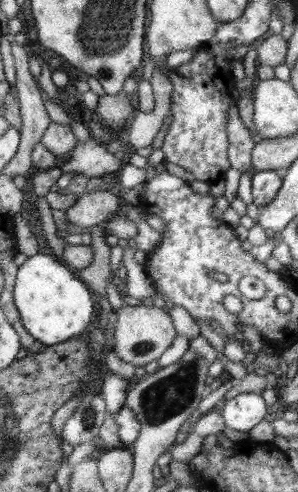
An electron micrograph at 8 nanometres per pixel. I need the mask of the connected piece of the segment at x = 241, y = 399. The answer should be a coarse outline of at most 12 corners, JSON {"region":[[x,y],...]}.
{"region":[[260,393],[226,400],[225,426],[249,432],[272,411]]}

